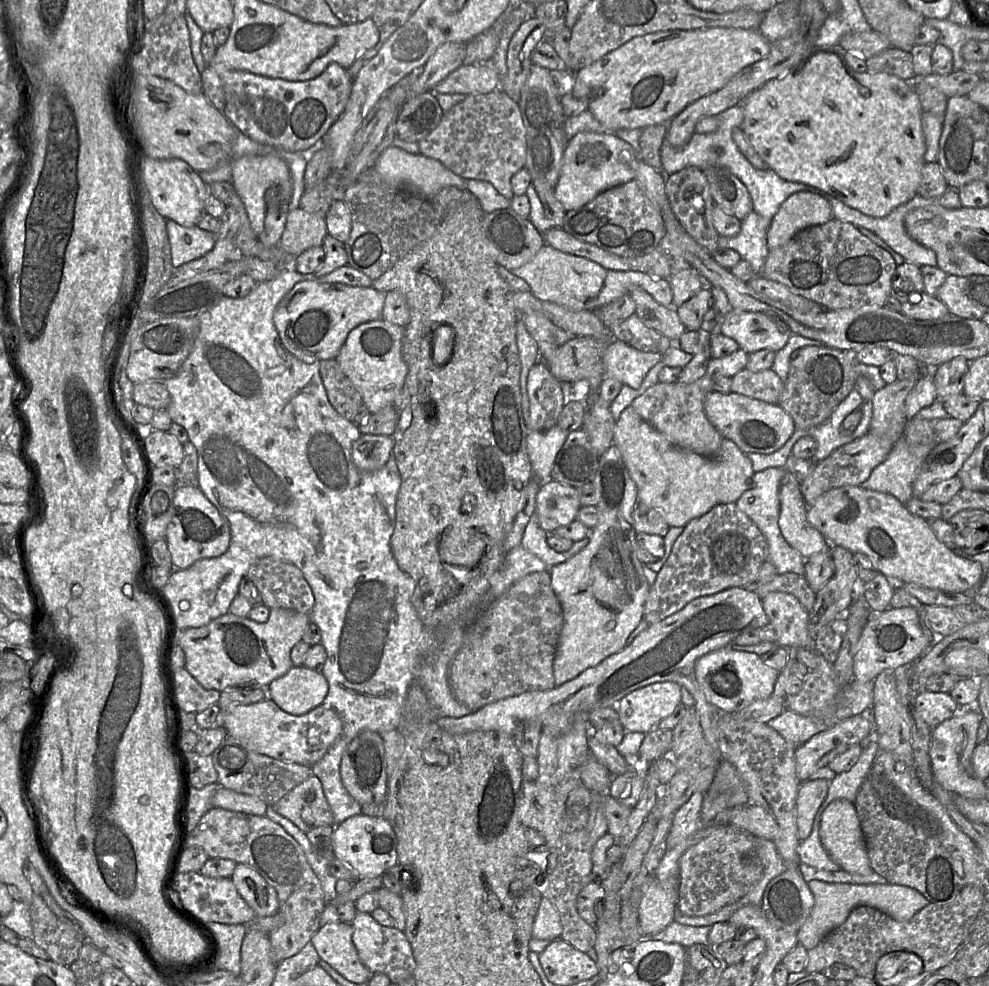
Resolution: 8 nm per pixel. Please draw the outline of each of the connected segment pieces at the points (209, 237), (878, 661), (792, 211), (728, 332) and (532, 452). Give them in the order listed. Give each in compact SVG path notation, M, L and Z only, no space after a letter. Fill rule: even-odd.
M167 220L166 229L174 268L208 253L217 238L217 235L202 230L197 225L184 227L173 220Z
M889 608L882 613L871 613L856 646L853 663L855 683L873 681L881 672L891 672L911 663L930 649L919 615L914 608Z
M799 191L780 206L767 229L769 251L785 245L800 231L822 225L834 218L829 201L819 194Z
M733 310L721 324L721 333L735 340L747 354L762 349L777 352L792 333L788 327L761 312Z
M558 425L545 431L530 430L527 436L527 453L535 478L539 482L552 479L551 470L557 453L563 446L568 432Z

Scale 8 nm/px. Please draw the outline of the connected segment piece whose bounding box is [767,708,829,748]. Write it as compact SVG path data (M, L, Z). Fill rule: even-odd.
M786 708L778 717L770 720L767 724L794 748L808 741L810 737L829 728L822 721L803 716L789 708Z

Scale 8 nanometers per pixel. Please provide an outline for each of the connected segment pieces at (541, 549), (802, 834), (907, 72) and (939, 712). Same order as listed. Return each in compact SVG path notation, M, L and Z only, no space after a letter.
M535 506L535 512L525 528L520 545L527 551L536 555L548 567L567 561L581 551L589 541L588 537L584 538L573 542L569 550L565 552L557 552L547 544L547 535L548 534L540 527Z
M807 779L802 782L797 795L797 827L800 840L806 839L814 824L814 819L827 797L830 780Z
M890 47L866 59L867 72L886 73L911 82L915 79L913 57L910 51Z
M923 690L915 699L915 709L931 728L952 718L960 712L960 706L949 693Z

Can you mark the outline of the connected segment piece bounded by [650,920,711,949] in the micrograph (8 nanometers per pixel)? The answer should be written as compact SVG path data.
M674 920L666 928L650 938L666 943L676 943L687 949L694 944L711 945L709 932L709 926L690 926Z

